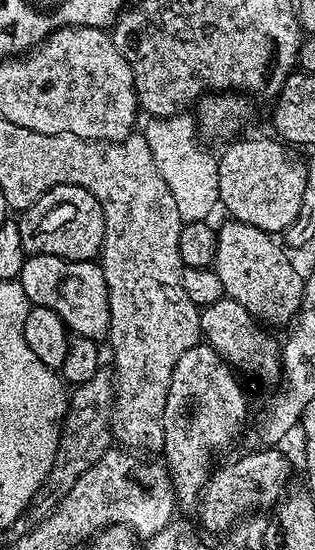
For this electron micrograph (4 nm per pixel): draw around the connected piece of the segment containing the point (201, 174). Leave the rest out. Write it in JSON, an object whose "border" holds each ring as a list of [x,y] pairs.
{"border":[[[184,115],[150,119],[143,135],[147,146],[151,146],[151,158],[155,158],[159,174],[163,174],[163,182],[175,194],[175,206],[179,206],[182,221],[209,220],[213,207],[216,209],[219,204],[218,157],[201,149],[197,141],[198,121],[192,115]]]}

